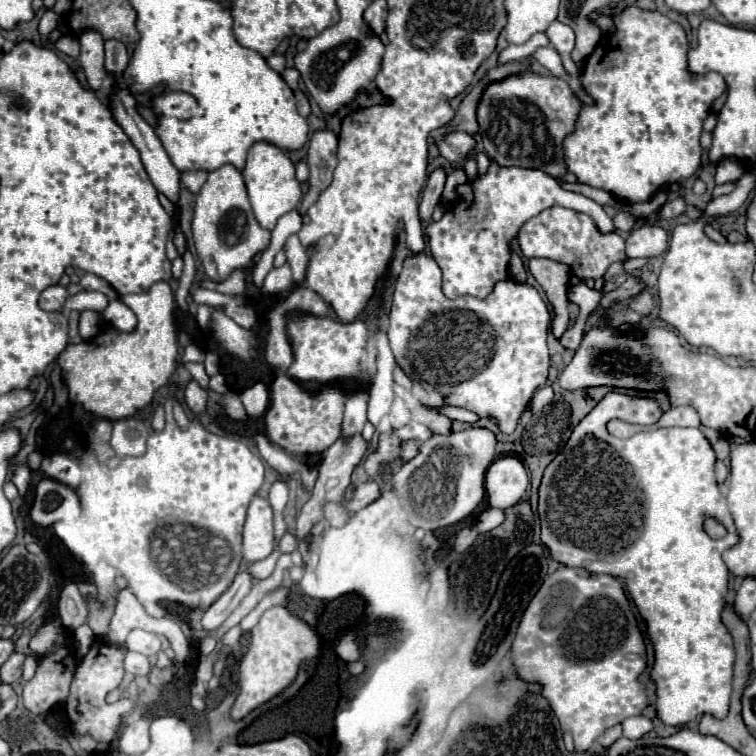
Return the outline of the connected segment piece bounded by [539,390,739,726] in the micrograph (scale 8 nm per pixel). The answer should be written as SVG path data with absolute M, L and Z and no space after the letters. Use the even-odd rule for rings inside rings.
M617 390L605 394L601 398L601 402L575 426L571 438L567 440L565 448L555 456L555 460L545 468L543 474L543 482L539 488L539 516L541 516L541 540L543 544L549 546L551 550L551 558L565 564L565 566L581 566L587 568L589 572L595 574L611 574L619 580L627 580L631 578L631 600L637 606L641 618L645 620L647 626L647 636L653 644L653 654L655 654L655 664L651 670L651 680L657 684L657 718L663 724L669 726L683 726L687 722L691 722L697 716L703 714L711 714L717 720L723 720L729 712L729 694L731 694L731 676L733 676L733 660L735 660L735 652L733 652L733 640L727 632L727 628L721 624L721 610L725 606L725 596L727 596L727 582L729 582L729 570L721 558L721 554L727 548L733 548L739 542L733 518L727 510L727 502L719 492L717 480L715 480L715 450L711 448L709 440L705 438L705 434L699 428L659 428L659 430L649 430L649 432L639 432L633 438L621 440L615 438L607 432L607 422L613 418L631 422L631 424L655 424L661 418L663 410L659 406L659 402L655 398L647 398L647 396L629 396L629 394L621 394ZM705 516L717 516L717 520L727 528L727 536L713 540L705 534L703 530L703 518Z

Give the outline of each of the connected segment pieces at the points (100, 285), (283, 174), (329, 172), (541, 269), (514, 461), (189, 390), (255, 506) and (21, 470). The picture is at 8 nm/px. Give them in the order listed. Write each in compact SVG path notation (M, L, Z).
M83 274L83 278L79 280L79 284L81 284L85 290L101 290L101 292L103 292L103 294L107 294L111 300L119 296L119 294L111 288L111 284L109 284L109 282L101 280L101 278L99 278L99 276L95 276L95 274Z
M257 142L251 146L249 156L247 156L247 166L243 168L243 178L247 184L247 192L249 192L255 218L265 230L273 230L277 220L289 210L297 208L297 204L301 202L301 184L295 178L295 166L289 154L277 148L275 144Z
M315 130L309 140L307 160L309 160L309 190L303 196L299 212L305 214L307 208L317 200L319 192L333 180L333 168L337 166L337 136L331 130Z
M531 258L529 272L541 284L541 288L547 294L547 300L553 306L551 332L555 338L559 338L567 330L567 324L569 324L567 286L571 280L571 268L567 264L555 262L551 258Z
M499 456L487 470L485 490L491 508L505 510L525 496L529 474L515 456Z
M191 380L185 386L185 404L189 406L189 410L195 416L199 416L199 414L205 412L205 408L207 408L207 390L203 390L197 380Z
M255 496L243 528L243 556L247 564L267 558L273 550L273 514L265 498Z
M15 464L13 466L13 474L11 474L11 482L17 486L21 496L25 496L29 480L31 480L31 470L25 464Z

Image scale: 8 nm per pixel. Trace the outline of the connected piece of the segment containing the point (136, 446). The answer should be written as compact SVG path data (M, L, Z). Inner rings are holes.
M125 418L117 420L113 426L111 446L117 456L141 456L145 452L145 442L149 438L149 428L143 420Z

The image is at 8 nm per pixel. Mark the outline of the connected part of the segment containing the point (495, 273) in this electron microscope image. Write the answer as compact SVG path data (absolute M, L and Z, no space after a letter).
M493 160L485 174L479 174L477 178L473 178L465 184L459 184L455 188L455 192L459 196L457 206L453 210L447 210L441 220L431 222L425 228L425 234L429 238L429 252L443 272L443 294L447 298L459 298L463 294L469 294L475 298L487 298L493 292L497 282L503 282L509 278L507 276L507 264L511 258L511 242L517 238L521 226L547 208L553 208L553 206L571 208L571 210L577 210L577 212L591 216L601 232L613 232L615 230L613 220L605 214L601 204L597 204L597 202L593 202L581 194L563 190L555 178L551 178L549 174L545 174L543 170L537 170L537 168L499 166Z

